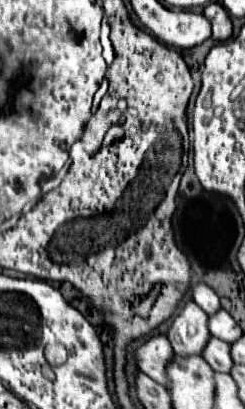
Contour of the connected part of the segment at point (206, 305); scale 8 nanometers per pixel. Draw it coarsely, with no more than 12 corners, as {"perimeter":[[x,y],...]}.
{"perimeter":[[207,284],[193,286],[193,300],[211,316],[221,310],[219,296]]}

